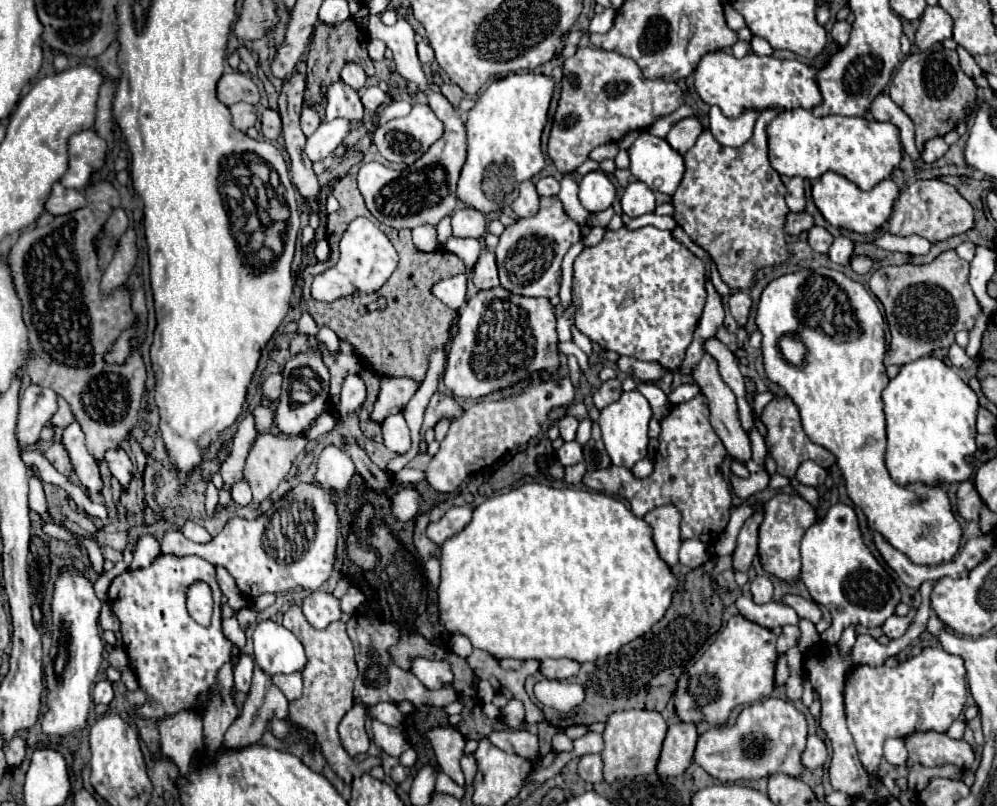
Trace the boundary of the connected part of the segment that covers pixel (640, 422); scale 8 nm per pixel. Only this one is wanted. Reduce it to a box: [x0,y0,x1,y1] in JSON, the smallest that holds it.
[599,392,651,468]

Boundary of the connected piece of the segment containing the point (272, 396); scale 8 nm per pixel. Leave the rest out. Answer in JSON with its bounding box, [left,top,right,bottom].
[263,374,282,400]

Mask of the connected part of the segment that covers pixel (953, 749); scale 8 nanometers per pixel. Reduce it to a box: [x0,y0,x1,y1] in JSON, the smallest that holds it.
[905,732,973,770]

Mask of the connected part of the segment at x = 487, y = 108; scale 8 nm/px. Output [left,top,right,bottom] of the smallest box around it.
[457,72,553,214]

